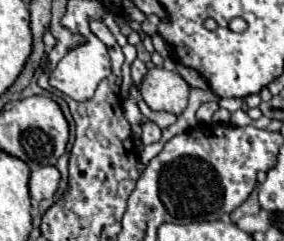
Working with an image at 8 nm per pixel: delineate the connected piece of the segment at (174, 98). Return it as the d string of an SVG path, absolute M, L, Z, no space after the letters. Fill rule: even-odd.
M151 68L139 90L151 110L163 110L179 116L187 108L189 84L177 72Z

